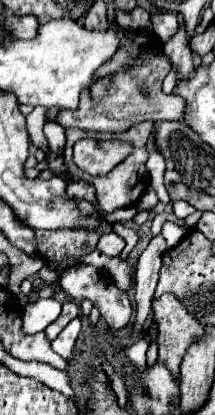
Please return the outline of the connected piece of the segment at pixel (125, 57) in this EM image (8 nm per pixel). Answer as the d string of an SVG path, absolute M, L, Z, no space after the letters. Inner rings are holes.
M118 30L118 36L120 50L96 72L96 80L110 76L106 96L94 102L90 92L82 94L80 106L76 110L58 110L54 122L64 128L72 126L86 132L122 132L144 120L182 120L186 106L184 100L180 96L168 96L162 92L162 82L170 72L170 62L162 52L162 42L156 38L156 34L152 34L152 30ZM142 86L148 86L148 96L140 92Z

